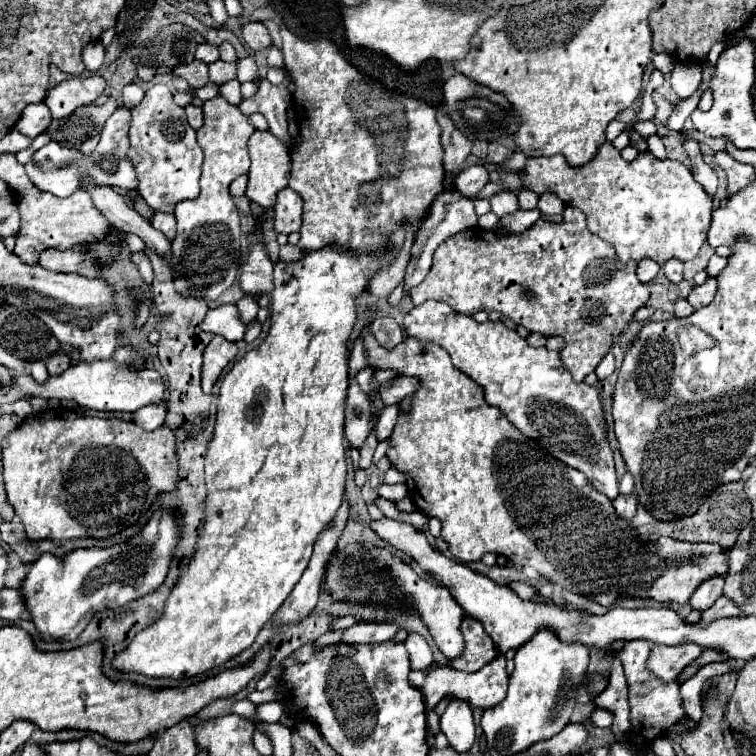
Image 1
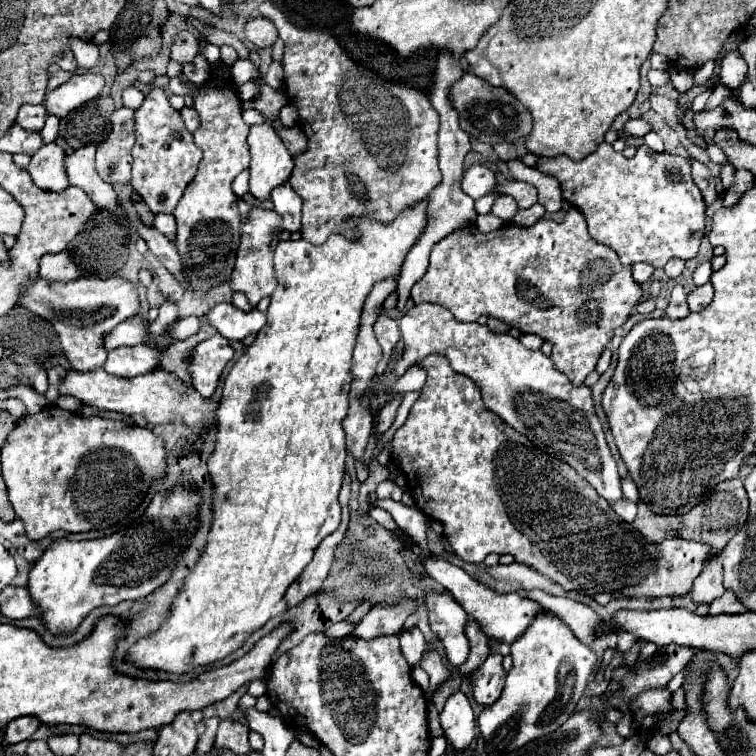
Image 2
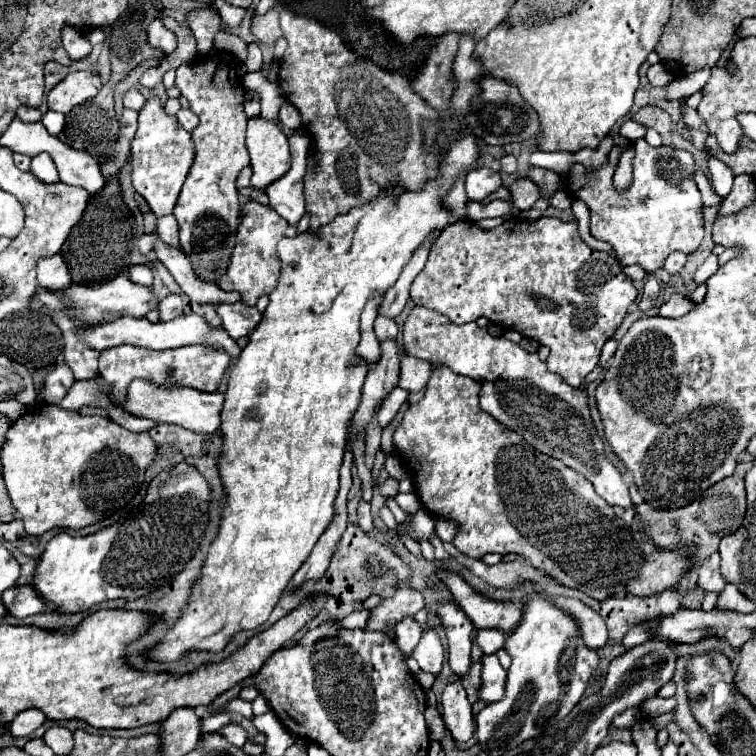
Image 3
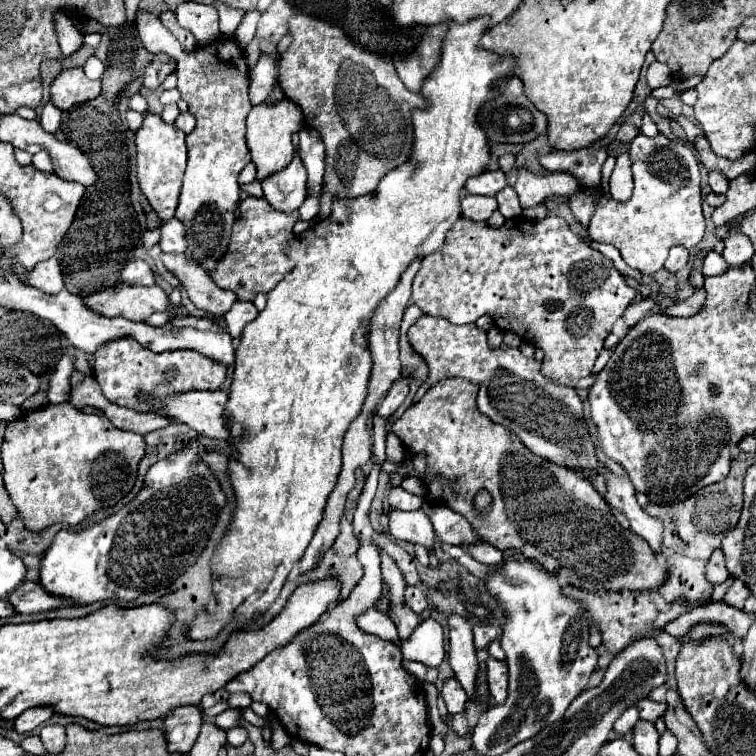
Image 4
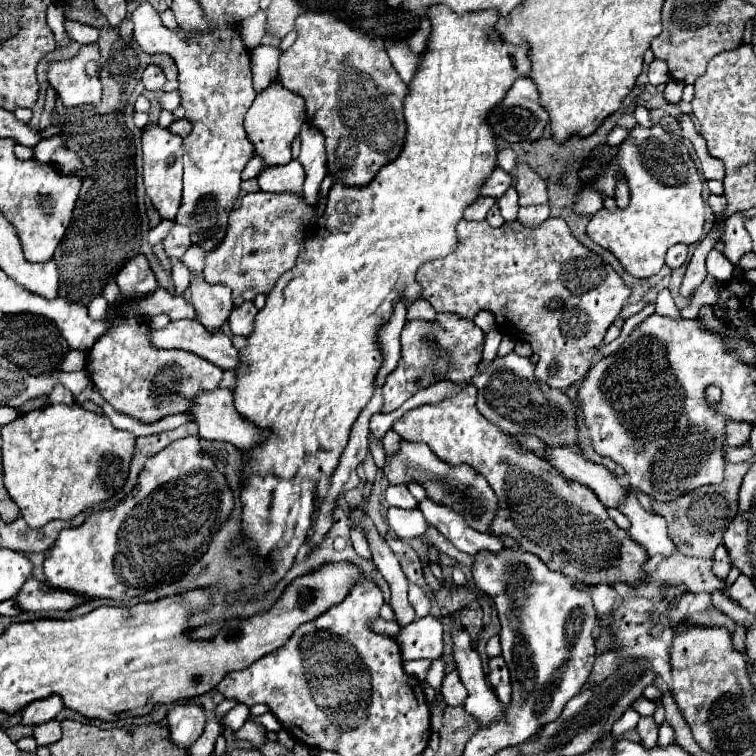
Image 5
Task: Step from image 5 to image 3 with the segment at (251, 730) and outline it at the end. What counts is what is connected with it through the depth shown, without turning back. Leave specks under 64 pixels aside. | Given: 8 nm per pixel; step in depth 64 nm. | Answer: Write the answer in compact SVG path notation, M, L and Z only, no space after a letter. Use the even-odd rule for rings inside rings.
M226 724L226 726L222 726L222 728L220 728L220 734L222 734L232 746L236 746L236 748L242 748L244 742L248 740L246 730L244 730L242 726L238 726L238 724Z

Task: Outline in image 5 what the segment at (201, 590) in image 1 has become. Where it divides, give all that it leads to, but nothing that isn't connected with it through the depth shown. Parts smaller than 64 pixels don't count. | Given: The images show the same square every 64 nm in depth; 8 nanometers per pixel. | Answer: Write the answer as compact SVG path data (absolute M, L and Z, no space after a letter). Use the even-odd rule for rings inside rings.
M432 6L428 10L428 20L432 22L428 52L422 56L420 68L418 68L412 84L408 86L408 96L404 98L404 118L406 118L406 124L408 124L406 146L402 148L400 156L394 162L380 168L378 176L366 188L344 188L342 184L334 184L330 188L324 216L304 232L304 252L298 254L296 266L290 272L286 272L284 276L280 276L274 290L268 294L266 306L256 314L254 328L246 336L248 344L240 350L240 366L238 366L238 374L236 374L236 388L232 392L234 394L234 406L236 406L238 414L244 416L246 420L250 420L254 426L270 430L270 434L264 442L260 442L254 450L250 450L250 452L246 452L246 456L242 456L242 490L240 490L242 536L244 536L246 548L250 550L250 554L254 558L256 570L260 572L262 566L268 564L268 570L264 570L266 572L264 582L260 578L256 578L252 582L250 592L246 594L246 602L254 600L254 598L260 598L266 592L274 590L276 584L284 578L284 574L292 568L292 562L294 562L300 546L308 540L308 534L312 530L312 518L314 518L314 512L316 512L318 480L320 480L322 474L326 474L330 478L334 474L334 470L338 468L338 460L340 460L340 456L346 448L350 428L352 428L354 420L358 418L358 412L362 412L362 408L366 406L366 402L374 394L374 378L376 378L376 372L382 364L382 354L376 346L376 332L378 332L380 324L390 318L392 308L394 308L392 304L394 304L396 298L404 296L408 304L412 304L414 300L420 298L422 288L420 288L420 284L416 284L416 270L424 262L444 258L456 248L456 244L458 244L456 224L462 220L462 214L464 214L466 206L474 198L478 198L480 184L492 174L492 170L496 166L496 154L498 154L496 152L496 140L494 140L494 134L490 130L490 124L488 124L486 116L488 116L490 108L494 108L506 96L506 92L514 84L514 80L524 78L530 70L528 50L524 46L514 46L514 44L508 44L504 40L492 38L494 24L498 22L498 12L496 10L468 12L466 16L458 16L446 6Z

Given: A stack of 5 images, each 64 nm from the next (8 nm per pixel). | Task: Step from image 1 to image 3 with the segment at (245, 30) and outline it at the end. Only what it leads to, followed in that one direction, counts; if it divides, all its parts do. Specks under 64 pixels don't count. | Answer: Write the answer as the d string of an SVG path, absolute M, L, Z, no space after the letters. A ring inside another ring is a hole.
M274 6L262 18L252 18L250 30L256 36L256 42L274 44L282 36L282 30L280 30L280 24L278 24L278 12L280 10L282 10L280 6Z

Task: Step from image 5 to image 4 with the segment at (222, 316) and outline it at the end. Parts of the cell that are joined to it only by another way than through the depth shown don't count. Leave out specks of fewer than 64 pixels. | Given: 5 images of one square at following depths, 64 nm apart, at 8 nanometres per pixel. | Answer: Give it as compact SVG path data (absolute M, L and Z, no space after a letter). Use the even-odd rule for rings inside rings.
M168 252L162 254L162 262L166 270L170 270L178 282L188 292L188 298L194 302L196 308L202 308L212 314L212 318L222 318L226 310L234 304L236 296L230 290L222 290L210 280L206 270L198 266L194 260L186 258L186 254L170 256Z

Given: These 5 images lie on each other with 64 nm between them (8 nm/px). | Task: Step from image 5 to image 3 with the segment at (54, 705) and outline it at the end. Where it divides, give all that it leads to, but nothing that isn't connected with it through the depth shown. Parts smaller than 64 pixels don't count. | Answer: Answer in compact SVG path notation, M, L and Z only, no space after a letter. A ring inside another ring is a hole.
M24 710L12 720L10 734L16 738L30 736L38 726L44 724L44 720L46 720L46 716L42 716L42 712L38 712L38 710Z

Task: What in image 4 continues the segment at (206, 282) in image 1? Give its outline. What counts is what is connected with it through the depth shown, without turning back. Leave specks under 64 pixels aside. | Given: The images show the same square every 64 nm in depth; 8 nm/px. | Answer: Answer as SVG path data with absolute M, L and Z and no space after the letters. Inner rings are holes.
M140 10L136 16L142 44L148 52L164 52L178 58L178 90L188 102L188 110L196 116L196 128L186 136L188 168L184 186L178 198L176 218L186 228L188 252L194 262L202 264L208 274L226 254L234 216L240 204L240 170L250 164L250 150L246 146L246 116L250 112L248 98L248 66L242 50L230 40L216 40L208 46L198 46L194 52L184 52L172 32L162 22Z

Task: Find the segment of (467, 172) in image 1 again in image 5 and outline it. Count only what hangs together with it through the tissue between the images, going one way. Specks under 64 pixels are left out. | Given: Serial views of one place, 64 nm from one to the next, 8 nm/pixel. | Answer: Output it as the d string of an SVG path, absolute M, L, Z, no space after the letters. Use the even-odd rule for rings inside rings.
M496 168L492 172L492 176L480 186L480 196L492 196L492 198L500 198L508 188L510 188L510 174L504 172L502 168Z

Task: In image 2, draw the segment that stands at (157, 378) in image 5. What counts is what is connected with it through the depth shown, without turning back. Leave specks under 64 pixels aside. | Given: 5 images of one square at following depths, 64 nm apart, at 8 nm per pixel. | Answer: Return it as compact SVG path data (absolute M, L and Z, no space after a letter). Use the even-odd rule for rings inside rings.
M220 334L196 346L196 352L190 364L190 374L192 374L194 388L202 396L210 398L214 394L220 374L232 356L234 356L234 350L230 348L230 342ZM138 344L134 348L114 348L108 354L108 360L104 364L104 370L116 376L132 378L138 374L146 374L154 368L158 368L160 352L156 348L148 348L144 344Z

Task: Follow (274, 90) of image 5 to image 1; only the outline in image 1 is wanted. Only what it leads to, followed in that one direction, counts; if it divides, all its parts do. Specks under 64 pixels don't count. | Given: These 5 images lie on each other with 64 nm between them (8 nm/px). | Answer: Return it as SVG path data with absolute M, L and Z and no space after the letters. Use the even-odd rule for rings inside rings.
M256 130L248 140L248 152L250 152L250 172L248 172L248 188L246 198L262 208L274 208L276 194L288 186L290 178L290 154L288 148L272 134L272 132L260 132Z

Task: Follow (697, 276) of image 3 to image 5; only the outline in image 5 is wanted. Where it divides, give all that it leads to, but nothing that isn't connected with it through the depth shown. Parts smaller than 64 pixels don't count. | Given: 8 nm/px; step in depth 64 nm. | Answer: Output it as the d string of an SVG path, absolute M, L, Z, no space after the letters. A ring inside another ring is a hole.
M712 250L708 254L708 258L706 258L706 270L716 280L730 280L730 276L734 272L734 266L732 266L732 262L722 252Z

